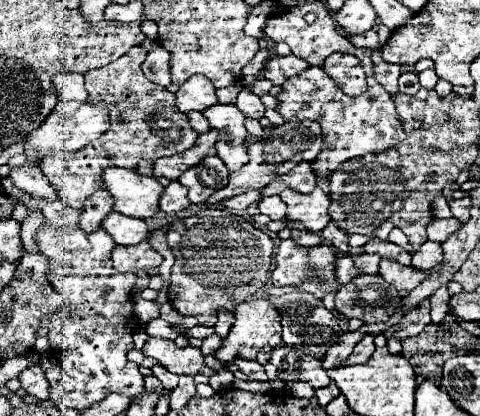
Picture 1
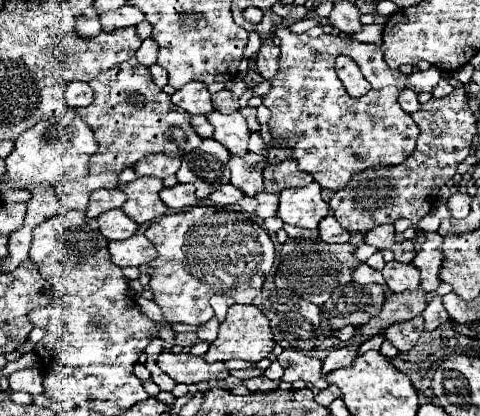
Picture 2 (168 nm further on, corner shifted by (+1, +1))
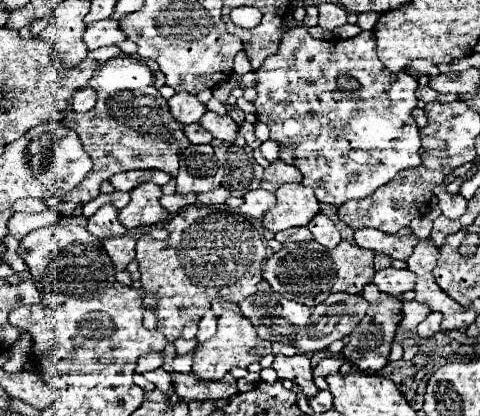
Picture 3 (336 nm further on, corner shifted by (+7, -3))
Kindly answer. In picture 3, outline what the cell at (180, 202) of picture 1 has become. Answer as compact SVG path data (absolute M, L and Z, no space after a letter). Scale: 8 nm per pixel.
M180 193L162 195L162 199L160 199L160 205L172 215L176 215L178 211L182 211L184 207L194 205L194 203L196 203L196 195L180 195Z

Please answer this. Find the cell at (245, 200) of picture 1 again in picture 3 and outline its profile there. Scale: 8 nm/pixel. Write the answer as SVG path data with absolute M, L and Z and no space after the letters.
M218 187L218 189L212 189L208 193L200 193L198 201L202 205L222 205L228 197L230 197L230 193L224 187Z

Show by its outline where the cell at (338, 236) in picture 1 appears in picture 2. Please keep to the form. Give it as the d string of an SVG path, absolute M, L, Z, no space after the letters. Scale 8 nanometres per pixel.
M332 215L320 221L318 231L320 231L320 239L326 243L348 243L350 241L350 233L346 233Z

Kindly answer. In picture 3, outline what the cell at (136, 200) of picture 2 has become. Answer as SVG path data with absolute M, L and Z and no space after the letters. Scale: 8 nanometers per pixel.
M142 183L130 191L130 203L120 211L120 223L126 229L136 229L144 225L158 225L168 219L168 211L160 207L162 189L152 183Z

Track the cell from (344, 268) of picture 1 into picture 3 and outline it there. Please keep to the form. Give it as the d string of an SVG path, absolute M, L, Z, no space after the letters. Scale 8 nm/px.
M368 285L364 291L362 291L362 297L374 305L374 311L368 311L358 327L344 339L344 349L342 349L342 357L346 361L350 361L354 367L358 367L360 371L366 371L366 373L376 373L380 371L386 363L388 363L388 355L390 355L390 345L394 341L394 335L396 335L396 327L398 323L402 321L400 317L400 301L392 295L386 295L386 293L380 293L374 285Z

